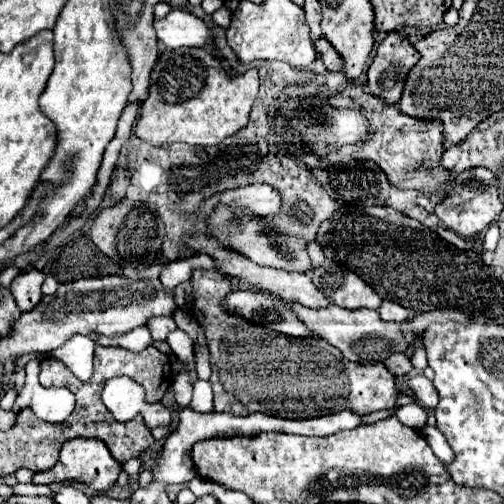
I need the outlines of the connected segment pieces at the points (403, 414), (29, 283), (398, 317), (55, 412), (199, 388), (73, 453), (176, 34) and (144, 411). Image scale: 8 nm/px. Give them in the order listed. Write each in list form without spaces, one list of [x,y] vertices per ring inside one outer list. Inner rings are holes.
[[[411,402],[411,404],[405,404],[405,406],[397,406],[393,410],[393,416],[399,422],[403,422],[405,426],[411,426],[411,428],[423,428],[425,420],[427,420],[425,410],[417,402]]]
[[[37,268],[23,270],[13,282],[11,282],[11,294],[19,306],[21,312],[27,312],[37,306],[41,300],[41,284],[45,280],[45,274]]]
[[[383,302],[379,308],[379,314],[385,322],[403,322],[409,316],[409,312],[403,306],[391,304],[391,302]]]
[[[31,360],[25,366],[27,378],[25,388],[19,394],[19,400],[15,400],[13,410],[19,412],[23,408],[31,408],[39,418],[47,422],[63,422],[75,408],[75,396],[67,392],[67,388],[43,388],[37,380],[39,374],[39,362]]]
[[[203,380],[195,382],[191,408],[197,410],[197,412],[209,412],[209,410],[213,410],[213,392],[211,392],[211,384],[209,382],[203,382]]]
[[[73,438],[63,444],[59,462],[46,472],[35,473],[32,478],[34,484],[49,484],[49,482],[65,482],[65,480],[79,480],[87,482],[95,492],[105,492],[113,486],[117,476],[121,474],[121,464],[113,460],[111,452],[101,440],[95,438]]]
[[[171,10],[163,20],[155,20],[157,38],[163,46],[201,46],[211,48],[215,34],[211,26],[189,10]]]
[[[155,402],[155,404],[143,404],[141,406],[141,412],[139,412],[141,416],[143,416],[143,420],[145,420],[145,424],[149,426],[149,428],[157,428],[157,426],[169,426],[171,424],[171,416],[173,416],[173,412],[167,408],[167,406],[163,406],[161,402]]]

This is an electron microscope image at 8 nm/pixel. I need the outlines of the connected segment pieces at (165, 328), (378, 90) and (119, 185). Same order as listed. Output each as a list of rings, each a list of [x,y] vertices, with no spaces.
[[[171,316],[151,318],[151,320],[147,322],[147,326],[149,326],[149,330],[151,330],[151,338],[153,338],[155,342],[165,340],[165,338],[167,338],[167,334],[169,334],[169,332],[173,332],[173,330],[177,328],[177,326],[175,326],[175,320],[173,320]]]
[[[401,30],[389,32],[385,40],[379,42],[377,54],[367,72],[369,92],[389,104],[397,104],[407,80],[407,72],[417,64],[417,60],[419,52],[415,52],[409,38]]]
[[[115,170],[111,176],[111,196],[115,200],[123,200],[125,198],[125,190],[129,186],[129,172],[127,170]]]

